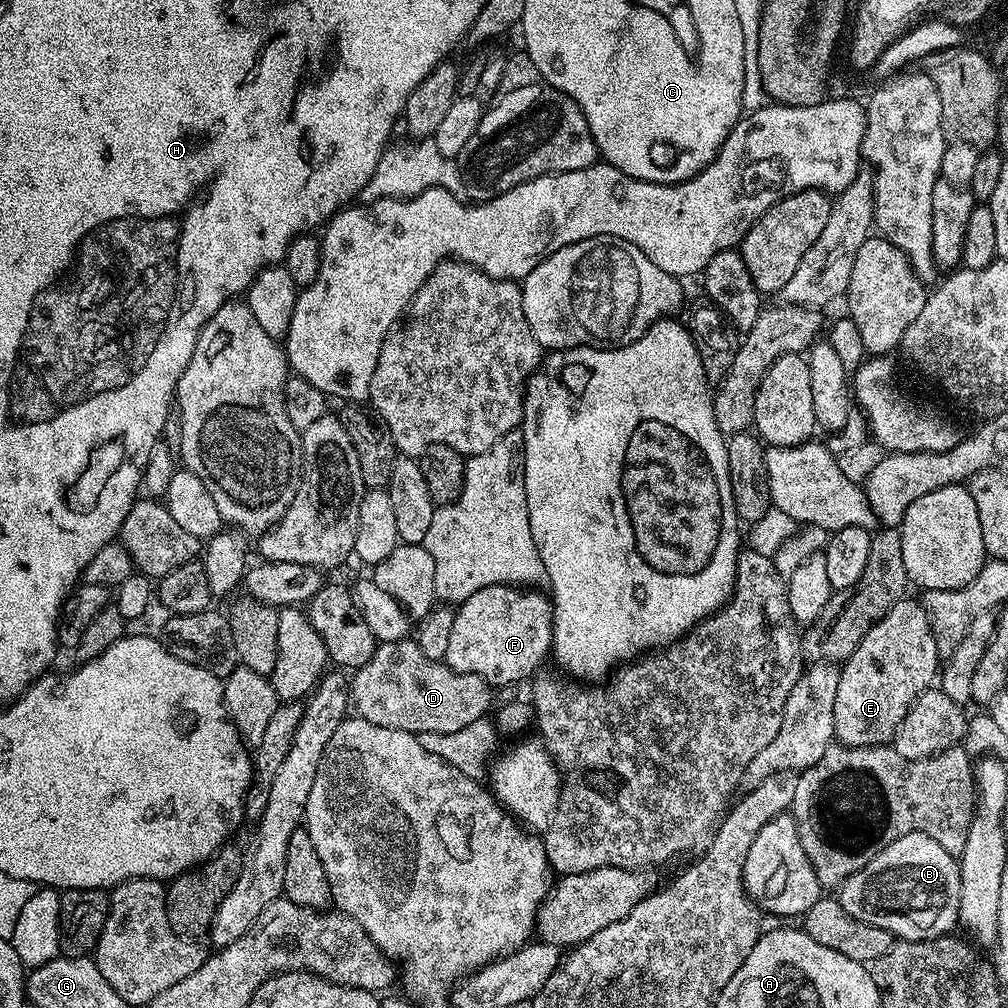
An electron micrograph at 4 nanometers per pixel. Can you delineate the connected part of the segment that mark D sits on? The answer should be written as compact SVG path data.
M415 639L381 641L371 656L370 661L357 669L350 682L350 698L357 715L376 726L386 729L406 730L416 735L422 732L457 732L465 726L487 715L492 704L493 685L476 674L462 674L454 671L441 660L427 658L420 650Z

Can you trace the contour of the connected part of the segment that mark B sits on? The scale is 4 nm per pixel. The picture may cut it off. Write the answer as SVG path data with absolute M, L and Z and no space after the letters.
M921 832L906 834L902 838L890 842L890 846L883 848L873 860L866 866L862 866L862 870L858 870L858 874L846 878L846 882L840 885L838 889L838 899L842 910L846 910L846 914L850 914L870 926L878 926L882 930L886 930L893 938L901 940L933 940L939 936L949 935L955 929L952 927L957 927L960 919L960 866L957 857L946 854L946 850L942 850L942 846L938 846L938 842L934 838L930 838Z

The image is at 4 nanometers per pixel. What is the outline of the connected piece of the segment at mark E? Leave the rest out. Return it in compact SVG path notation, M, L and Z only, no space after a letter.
M911 598L898 601L858 642L854 654L843 661L838 694L834 694L835 739L855 748L891 745L912 703L933 687L941 664L923 603Z

